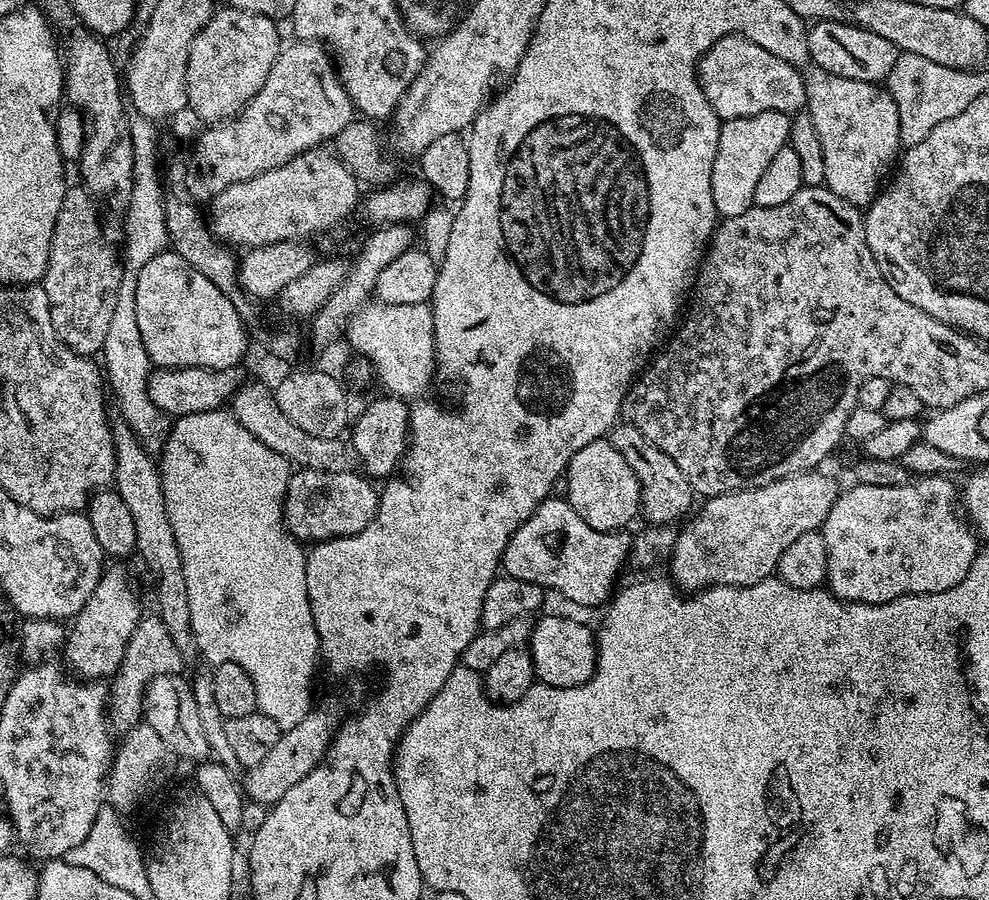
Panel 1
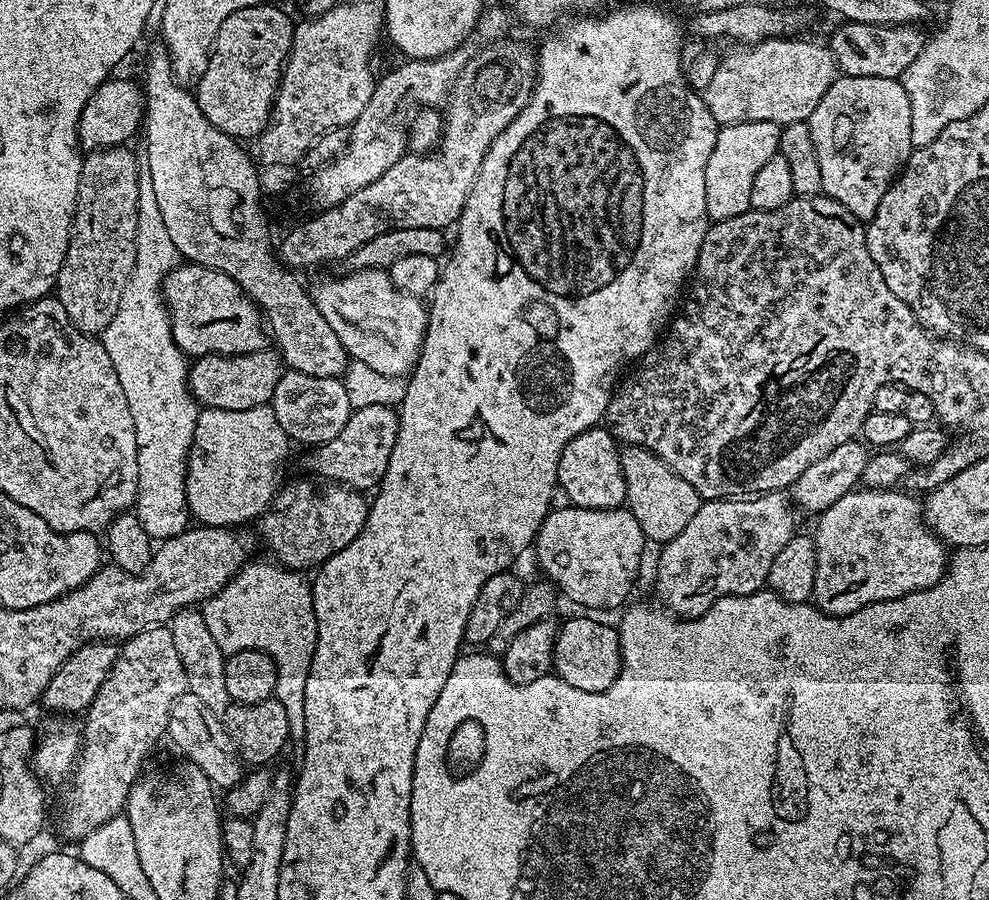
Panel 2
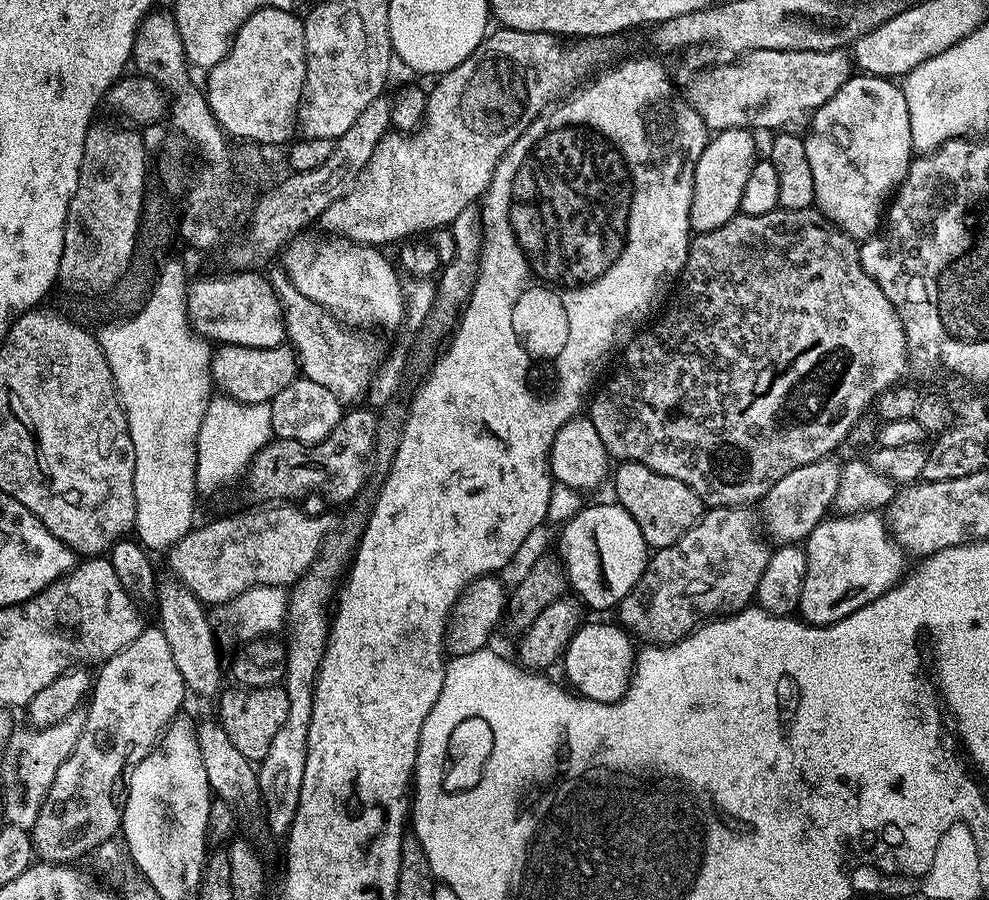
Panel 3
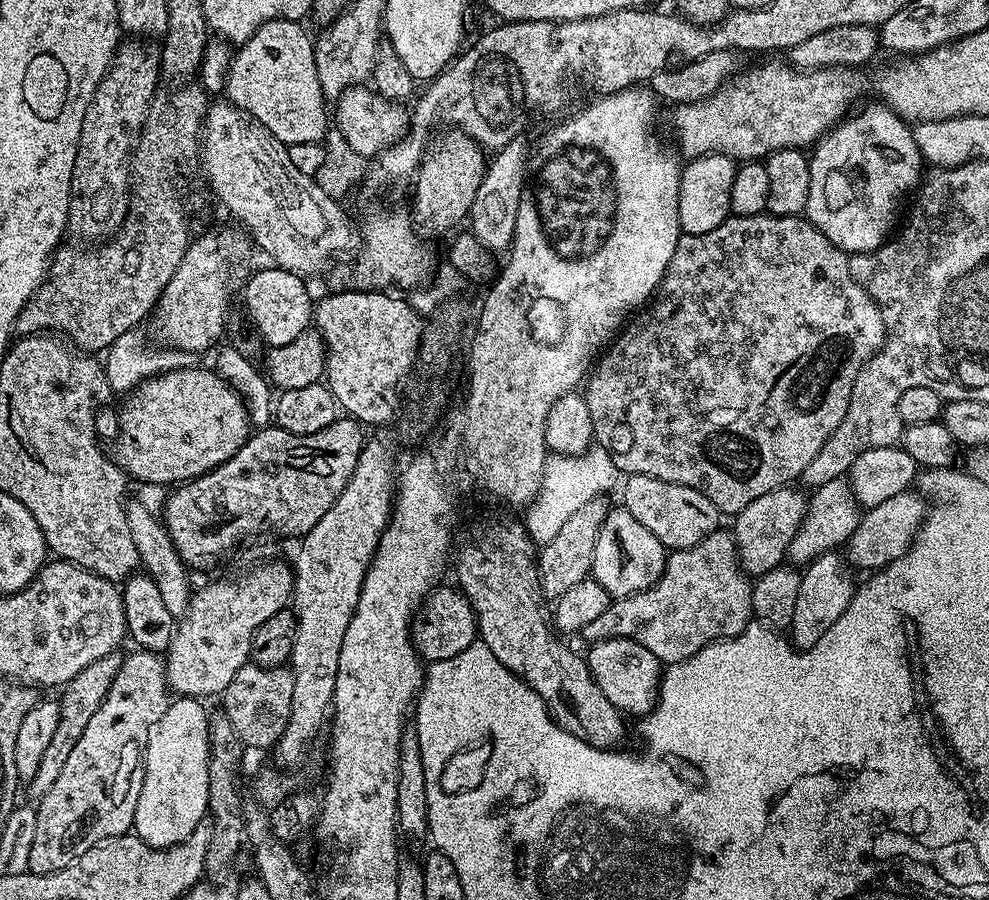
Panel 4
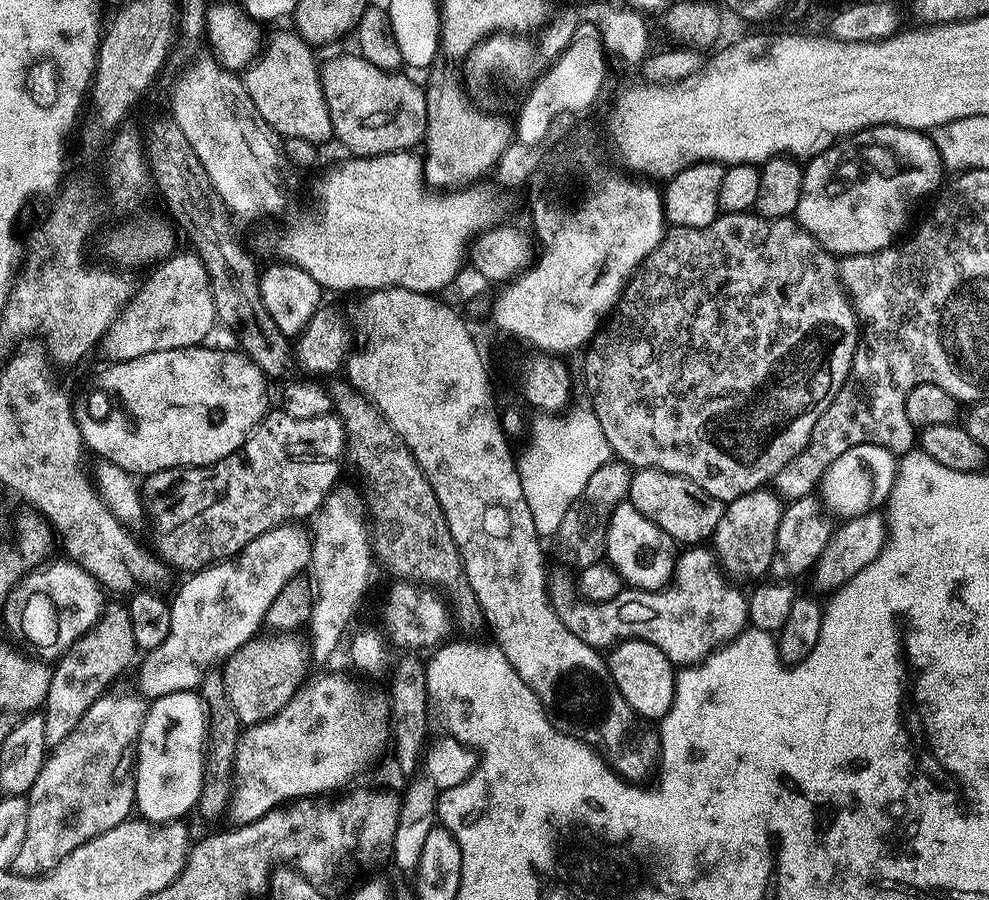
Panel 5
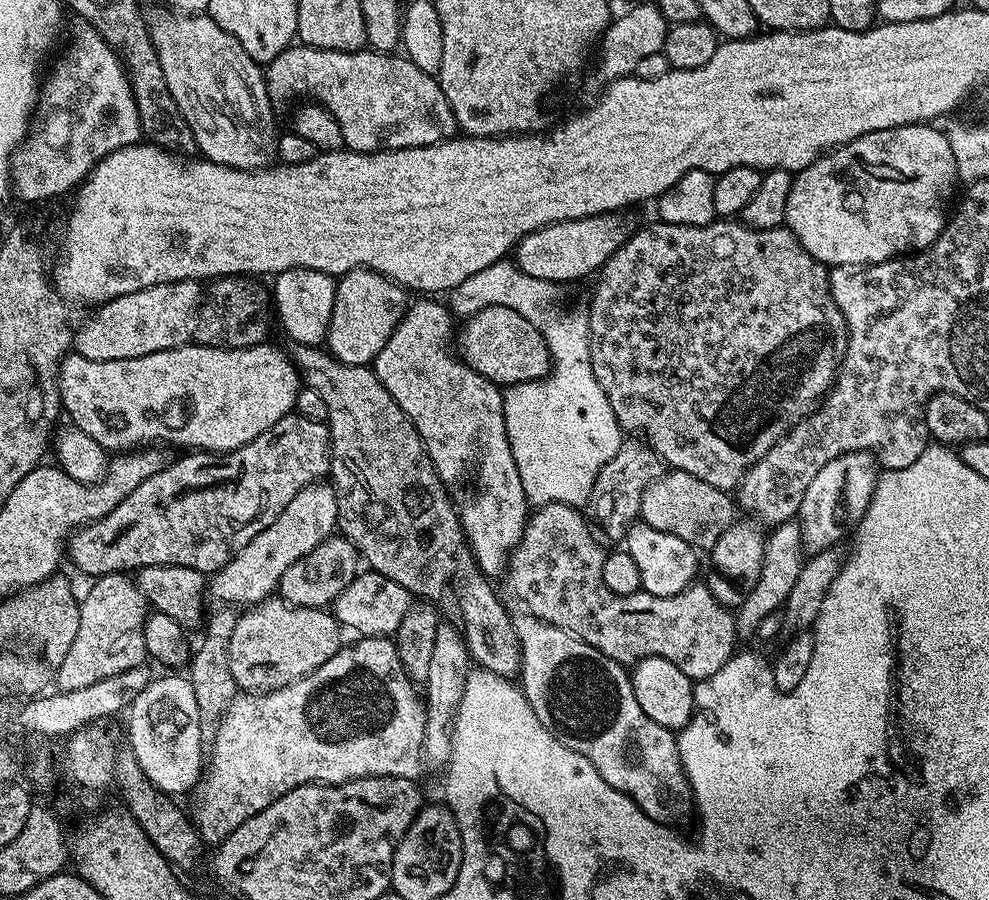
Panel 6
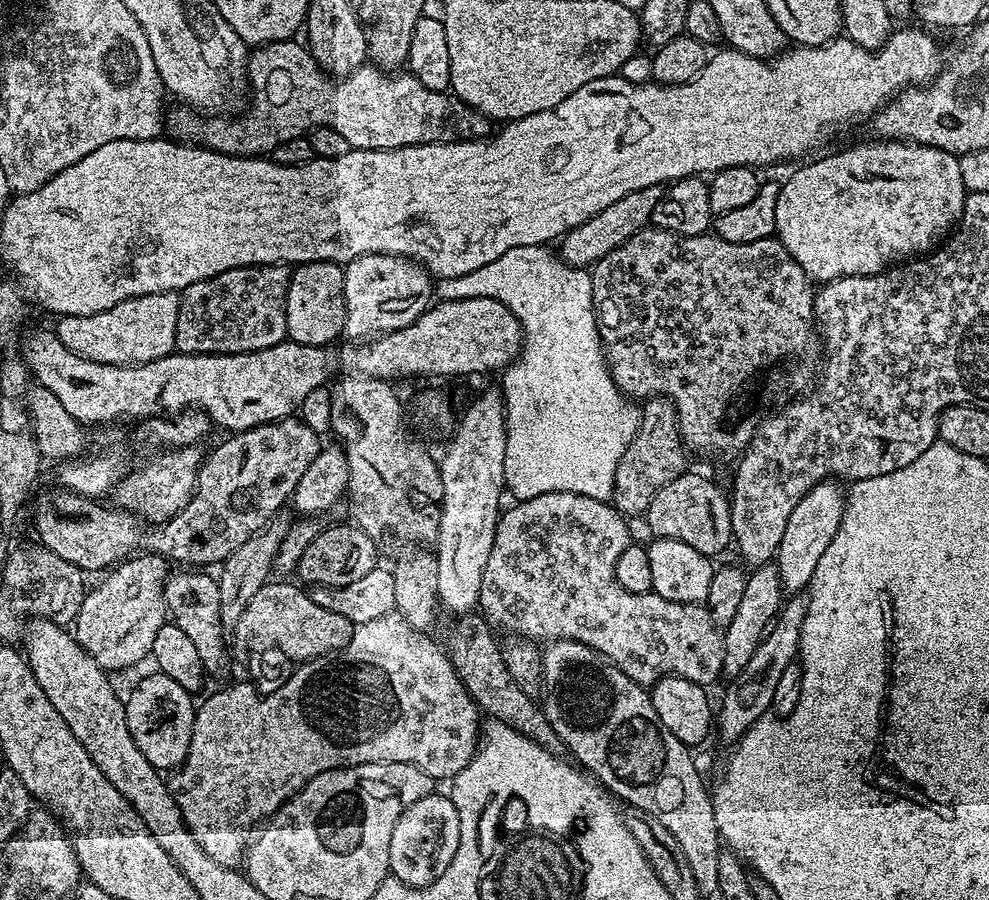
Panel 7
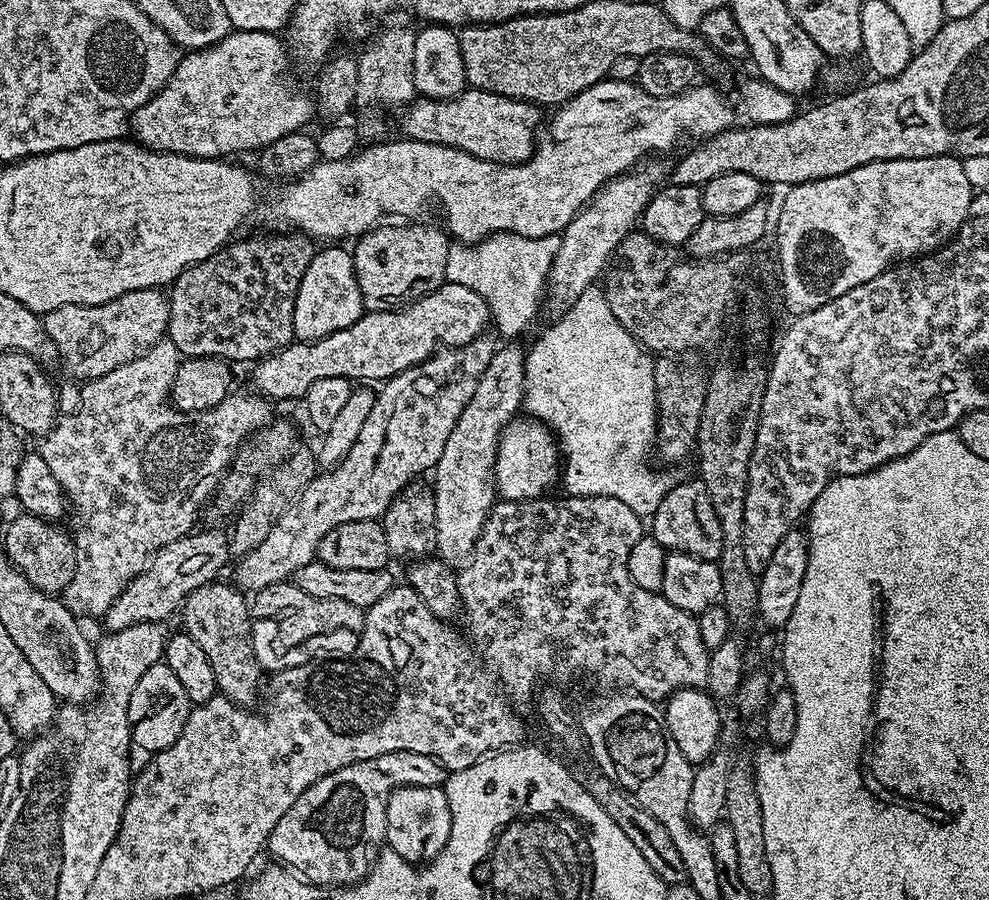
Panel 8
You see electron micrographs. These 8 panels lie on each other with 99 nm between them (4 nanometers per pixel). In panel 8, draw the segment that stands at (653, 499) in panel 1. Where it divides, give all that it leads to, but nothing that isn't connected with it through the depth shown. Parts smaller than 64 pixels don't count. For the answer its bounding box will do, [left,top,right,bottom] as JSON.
[650,478,722,561]

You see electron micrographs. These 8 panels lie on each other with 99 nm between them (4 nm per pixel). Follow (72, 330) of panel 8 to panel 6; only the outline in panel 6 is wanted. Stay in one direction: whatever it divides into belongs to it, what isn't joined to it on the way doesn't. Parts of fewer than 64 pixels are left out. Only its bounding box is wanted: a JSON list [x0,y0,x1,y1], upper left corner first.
[74,280,201,360]

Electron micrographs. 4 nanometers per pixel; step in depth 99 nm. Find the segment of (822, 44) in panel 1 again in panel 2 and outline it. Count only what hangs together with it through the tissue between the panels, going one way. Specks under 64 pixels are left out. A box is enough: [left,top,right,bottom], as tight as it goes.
[830,22,926,78]

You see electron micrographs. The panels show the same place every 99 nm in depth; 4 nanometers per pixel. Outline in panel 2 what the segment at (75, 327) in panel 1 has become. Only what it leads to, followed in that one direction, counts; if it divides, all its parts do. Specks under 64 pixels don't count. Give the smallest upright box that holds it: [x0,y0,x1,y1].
[54,147,140,334]

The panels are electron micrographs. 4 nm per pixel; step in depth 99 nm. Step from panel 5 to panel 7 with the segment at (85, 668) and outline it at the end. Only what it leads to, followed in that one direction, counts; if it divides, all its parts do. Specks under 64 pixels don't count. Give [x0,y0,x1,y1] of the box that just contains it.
[74,554,170,673]

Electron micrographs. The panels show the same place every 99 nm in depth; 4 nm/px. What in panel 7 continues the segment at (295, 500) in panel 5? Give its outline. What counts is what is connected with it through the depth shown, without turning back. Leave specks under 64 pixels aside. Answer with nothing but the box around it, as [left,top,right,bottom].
[36,418,322,574]

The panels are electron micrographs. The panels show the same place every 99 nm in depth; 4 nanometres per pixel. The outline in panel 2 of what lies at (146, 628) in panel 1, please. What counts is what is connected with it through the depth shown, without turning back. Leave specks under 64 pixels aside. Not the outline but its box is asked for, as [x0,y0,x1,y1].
[56,627,187,842]

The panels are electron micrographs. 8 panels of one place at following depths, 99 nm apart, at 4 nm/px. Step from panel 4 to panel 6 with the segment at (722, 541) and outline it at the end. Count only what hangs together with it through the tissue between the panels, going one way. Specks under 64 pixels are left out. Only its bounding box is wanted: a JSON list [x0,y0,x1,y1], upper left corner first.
[506,504,738,682]

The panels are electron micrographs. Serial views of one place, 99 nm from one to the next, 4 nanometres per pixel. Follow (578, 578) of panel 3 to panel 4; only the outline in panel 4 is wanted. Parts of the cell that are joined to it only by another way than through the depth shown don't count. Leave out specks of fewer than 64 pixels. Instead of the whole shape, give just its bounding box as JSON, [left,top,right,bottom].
[591,506,666,597]

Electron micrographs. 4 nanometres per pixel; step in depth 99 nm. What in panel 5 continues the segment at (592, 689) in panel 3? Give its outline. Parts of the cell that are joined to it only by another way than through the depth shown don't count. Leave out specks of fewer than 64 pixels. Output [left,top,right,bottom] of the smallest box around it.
[607,640,677,722]

